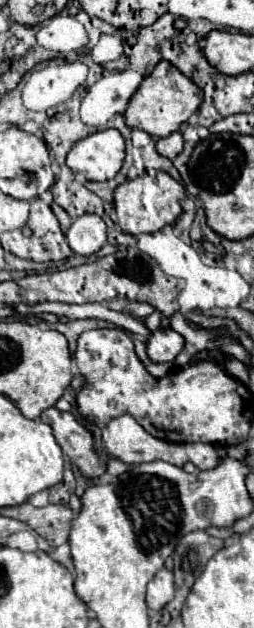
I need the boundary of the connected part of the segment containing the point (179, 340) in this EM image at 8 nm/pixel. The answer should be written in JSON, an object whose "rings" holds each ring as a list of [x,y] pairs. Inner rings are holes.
{"rings":[[[168,327],[154,331],[146,343],[148,357],[154,363],[172,363],[176,355],[184,349],[184,337]]]}

